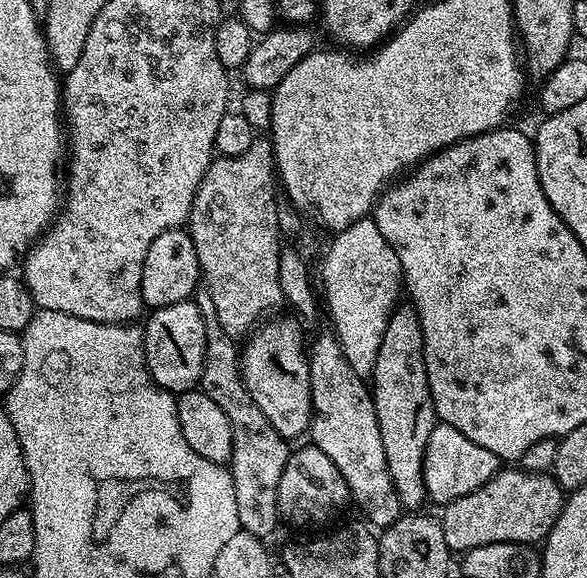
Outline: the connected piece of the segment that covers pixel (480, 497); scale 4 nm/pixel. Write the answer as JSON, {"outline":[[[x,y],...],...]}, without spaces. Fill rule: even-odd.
{"outline":[[[507,466],[489,482],[485,482],[485,486],[473,490],[473,494],[465,494],[442,509],[441,519],[445,530],[445,542],[455,554],[468,552],[473,550],[473,546],[485,546],[489,542],[534,545],[549,534],[549,530],[561,514],[564,503],[563,487],[555,481],[554,475],[545,472],[525,472],[518,466]]]}

